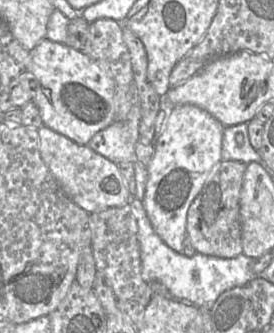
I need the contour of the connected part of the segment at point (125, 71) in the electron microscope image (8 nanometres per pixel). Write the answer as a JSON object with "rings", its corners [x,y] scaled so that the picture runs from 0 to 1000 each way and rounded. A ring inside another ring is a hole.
{"rings":[[[365,54],[328,69],[303,156],[383,213],[427,261],[485,249],[478,171],[438,66]]]}

